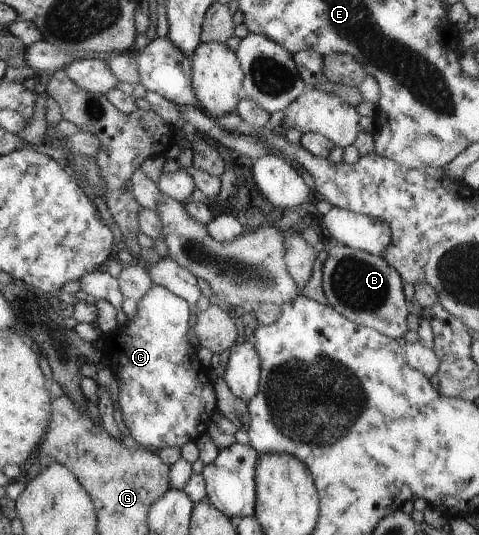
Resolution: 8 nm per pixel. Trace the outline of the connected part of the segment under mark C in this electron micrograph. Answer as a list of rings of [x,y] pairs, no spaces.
[[[154,285],[147,293],[144,298],[141,298],[137,302],[137,313],[136,316],[126,324],[125,326],[118,326],[115,330],[106,336],[105,348],[102,350],[104,358],[109,361],[110,369],[114,372],[114,376],[117,378],[119,383],[119,405],[120,412],[123,412],[122,418],[124,420],[124,425],[126,433],[132,435],[132,438],[138,442],[142,447],[150,448],[159,452],[162,448],[168,446],[180,446],[187,442],[195,442],[195,440],[202,436],[205,432],[208,432],[208,427],[210,426],[212,420],[212,415],[217,409],[216,393],[214,391],[213,382],[209,378],[208,371],[206,367],[200,363],[198,359],[197,350],[198,347],[190,343],[190,336],[188,335],[188,330],[190,330],[190,320],[193,319],[194,312],[190,309],[189,302],[186,302],[183,298],[176,296],[171,290],[164,288],[160,285]]]

